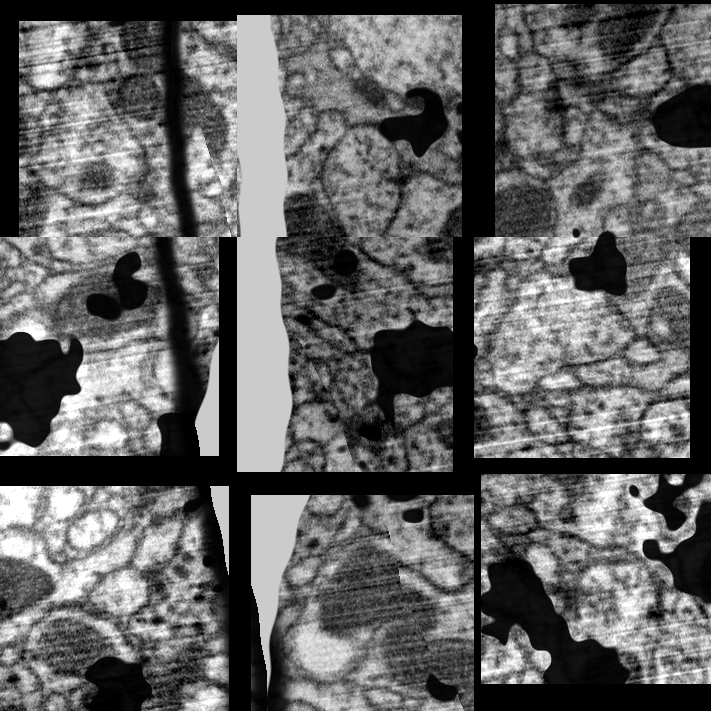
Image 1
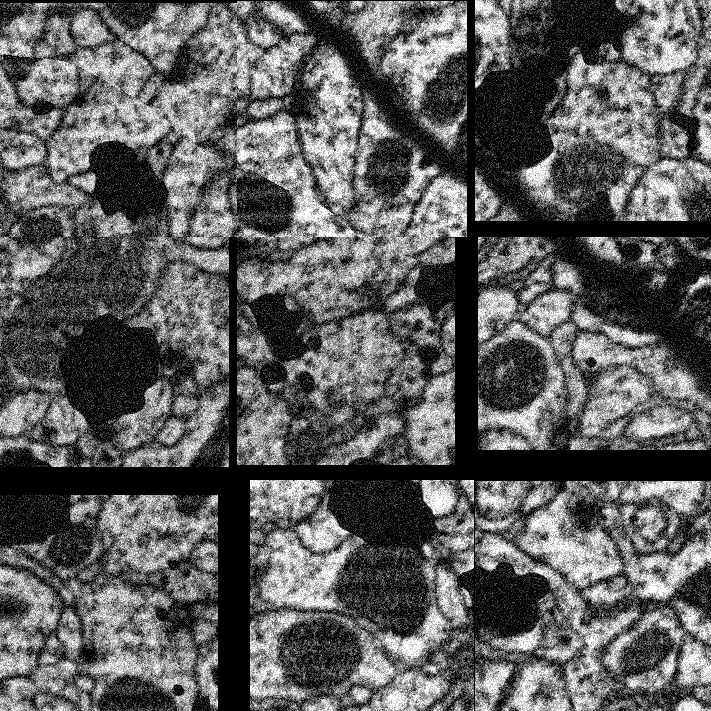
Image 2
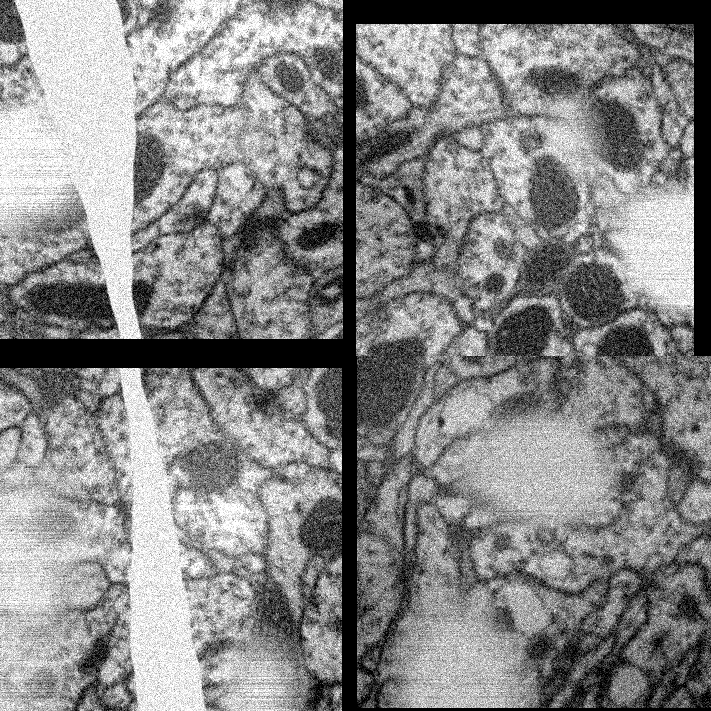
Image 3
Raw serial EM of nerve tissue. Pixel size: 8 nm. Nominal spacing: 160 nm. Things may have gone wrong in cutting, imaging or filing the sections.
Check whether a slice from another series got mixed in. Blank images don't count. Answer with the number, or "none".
none

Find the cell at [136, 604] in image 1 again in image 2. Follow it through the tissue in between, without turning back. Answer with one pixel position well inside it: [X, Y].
[605, 595]

